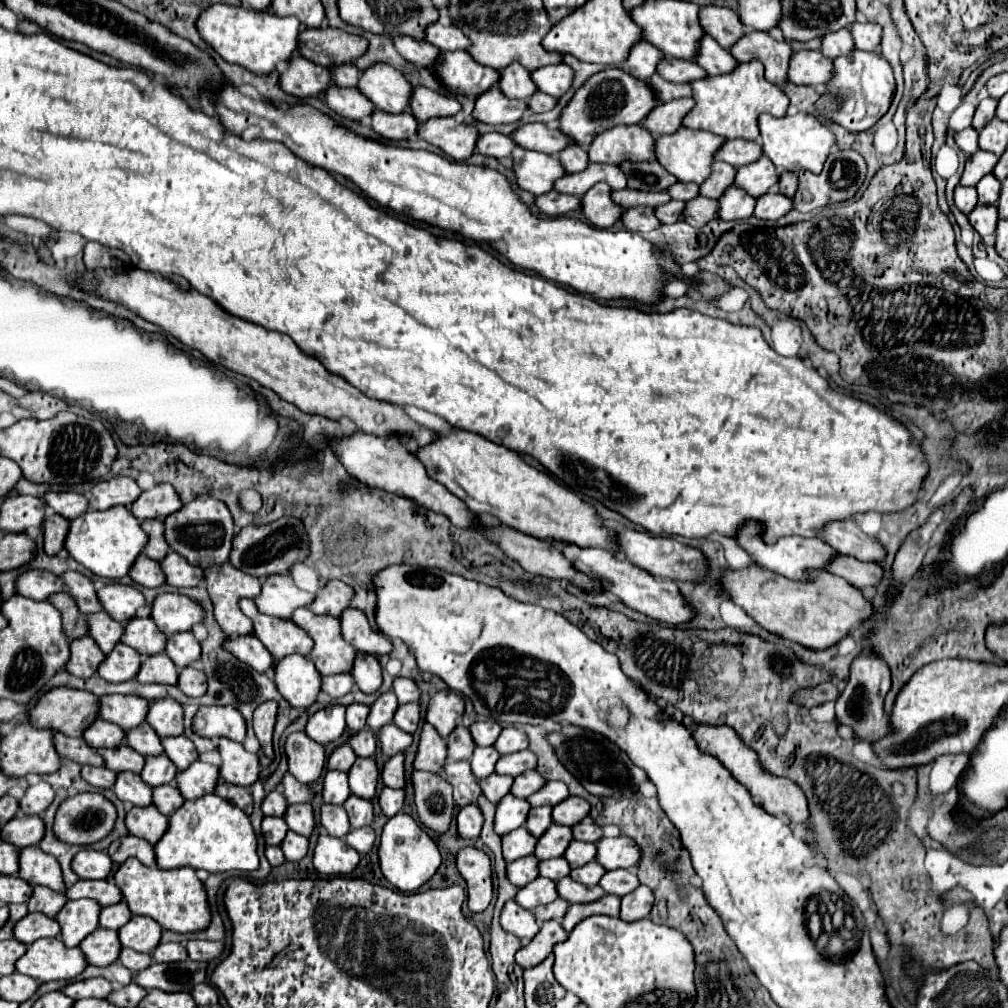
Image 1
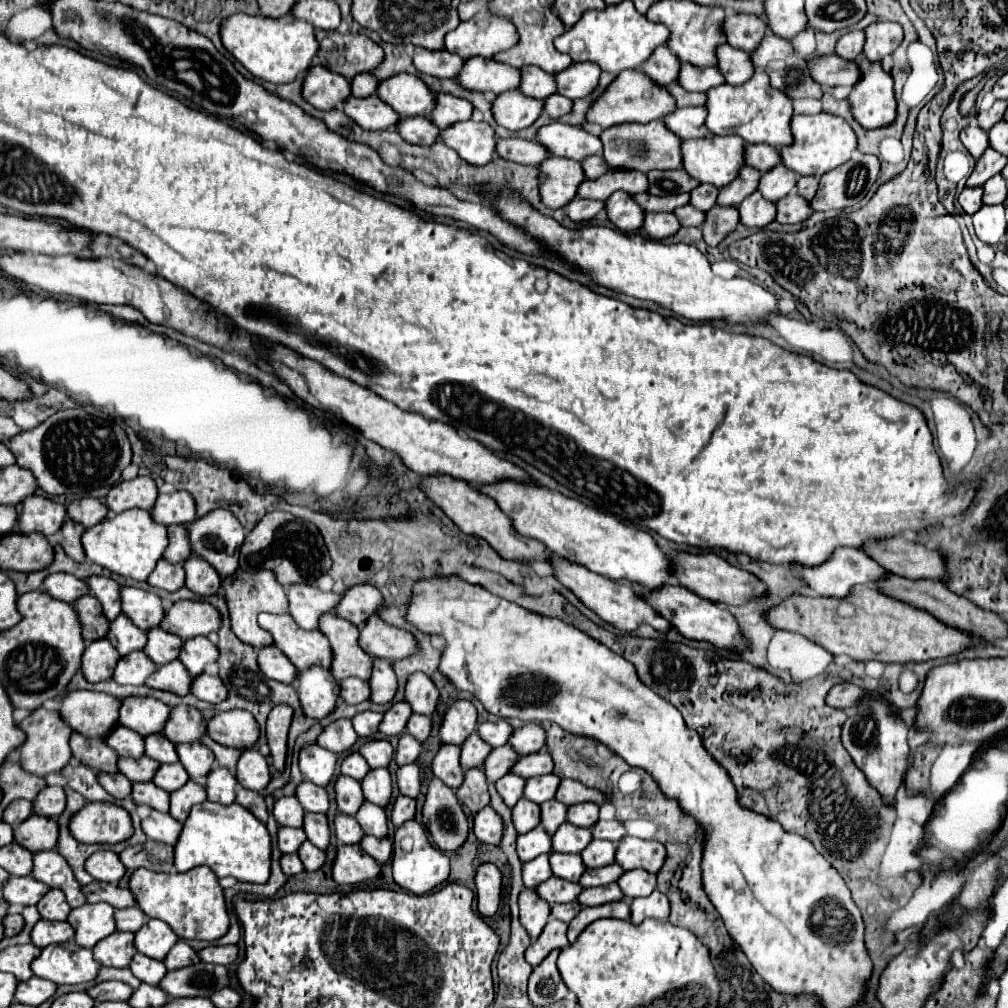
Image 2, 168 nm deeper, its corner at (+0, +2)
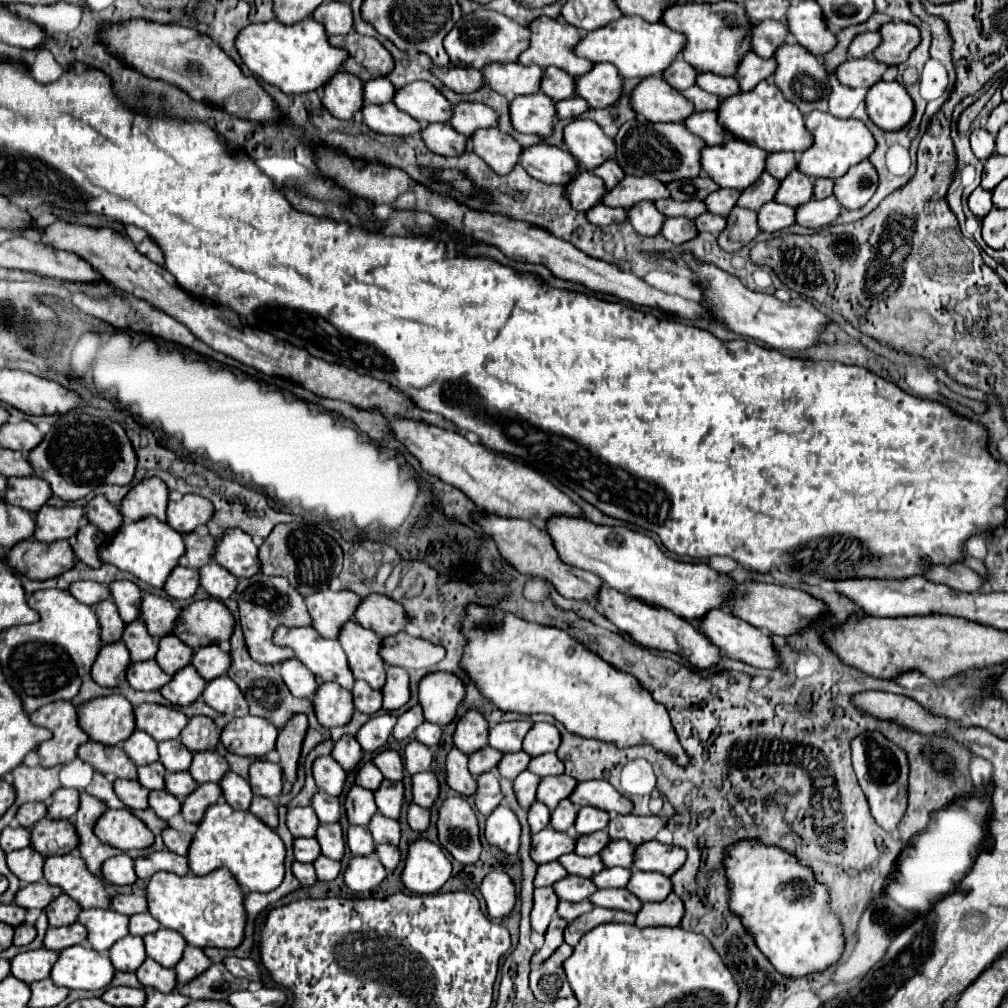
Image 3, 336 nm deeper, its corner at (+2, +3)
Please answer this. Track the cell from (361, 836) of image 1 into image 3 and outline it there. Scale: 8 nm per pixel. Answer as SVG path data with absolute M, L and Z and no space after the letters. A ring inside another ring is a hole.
M380 844L380 846L376 846L376 854L378 854L380 862L384 864L384 868L388 872L392 872L400 864L400 856L402 856L400 850L396 846L392 846L392 844Z

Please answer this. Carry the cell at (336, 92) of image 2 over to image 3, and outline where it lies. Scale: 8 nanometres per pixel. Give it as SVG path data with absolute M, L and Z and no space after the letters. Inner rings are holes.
M338 72L338 76L326 86L322 104L332 116L350 120L354 112L364 106L364 82L350 72Z

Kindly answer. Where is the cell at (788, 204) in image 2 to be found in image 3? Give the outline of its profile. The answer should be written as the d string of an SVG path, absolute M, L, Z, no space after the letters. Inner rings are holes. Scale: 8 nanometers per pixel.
M836 198L810 200L810 204L804 204L796 212L798 212L798 224L800 226L820 230L820 228L832 224L842 214L842 204Z

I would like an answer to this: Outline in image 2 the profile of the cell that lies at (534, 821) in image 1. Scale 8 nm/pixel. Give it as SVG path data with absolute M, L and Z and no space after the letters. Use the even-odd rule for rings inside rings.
M546 801L540 805L540 825L546 829L548 835L552 835L560 823L566 821L566 805L560 801Z

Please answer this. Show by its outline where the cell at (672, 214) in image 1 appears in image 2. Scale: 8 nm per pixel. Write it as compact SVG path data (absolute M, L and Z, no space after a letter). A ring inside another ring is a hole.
M682 205L674 209L674 215L682 227L700 227L704 221L704 213L696 211L692 205Z

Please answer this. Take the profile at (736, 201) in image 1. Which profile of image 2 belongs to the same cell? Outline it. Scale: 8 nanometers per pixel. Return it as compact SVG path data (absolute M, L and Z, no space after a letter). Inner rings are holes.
M754 191L750 193L740 205L738 205L738 213L740 213L740 223L746 227L756 227L762 229L766 227L770 221L774 221L776 215L776 207L770 201L764 201L764 197Z

